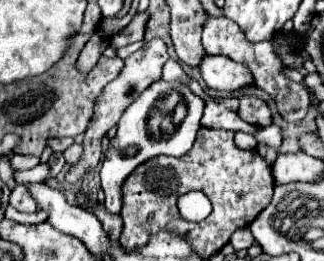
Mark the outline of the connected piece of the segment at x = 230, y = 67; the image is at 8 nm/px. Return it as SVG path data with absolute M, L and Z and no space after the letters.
M204 55L198 69L204 83L212 89L236 91L254 83L252 73L242 63L236 63L224 55Z

